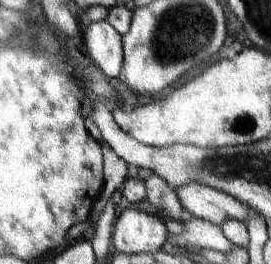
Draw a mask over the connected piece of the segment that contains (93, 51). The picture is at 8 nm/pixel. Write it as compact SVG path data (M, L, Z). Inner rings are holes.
M109 21L91 22L77 41L87 46L89 57L107 77L121 77L123 64L123 34Z

